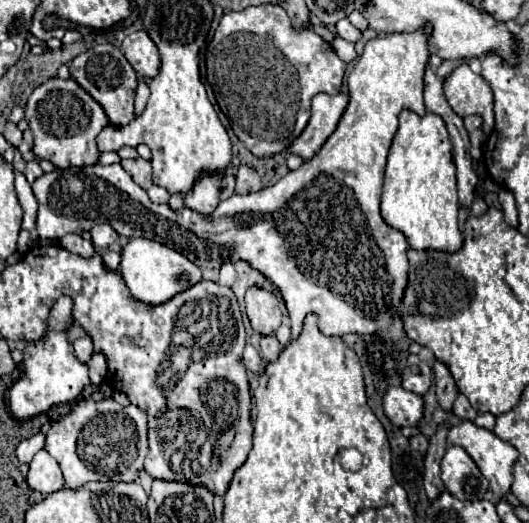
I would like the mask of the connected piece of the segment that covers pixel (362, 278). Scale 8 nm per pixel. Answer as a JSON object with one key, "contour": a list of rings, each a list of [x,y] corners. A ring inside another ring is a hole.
{"contour":[[[425,23],[413,33],[389,33],[367,41],[359,63],[349,75],[349,105],[335,133],[311,161],[305,161],[299,169],[289,171],[279,183],[257,193],[233,195],[227,201],[221,201],[211,217],[201,217],[189,207],[173,211],[169,205],[155,205],[147,191],[141,189],[121,165],[57,169],[41,175],[33,183],[33,193],[39,203],[39,239],[59,241],[69,233],[81,235],[83,231],[91,231],[93,225],[107,223],[117,231],[117,235],[127,239],[145,237],[161,245],[169,245],[169,249],[177,249],[199,267],[219,269],[225,261],[247,261],[279,289],[291,317],[293,341],[301,335],[303,319],[309,313],[319,317],[319,331],[323,335],[365,335],[389,327],[395,313],[399,313],[403,289],[407,285],[409,261],[405,255],[407,239],[381,219],[379,197],[387,153],[397,131],[397,115],[401,109],[411,109],[425,115],[423,75],[429,63],[427,47],[431,31],[431,25]],[[249,217],[255,217],[257,221],[249,225]]]}

